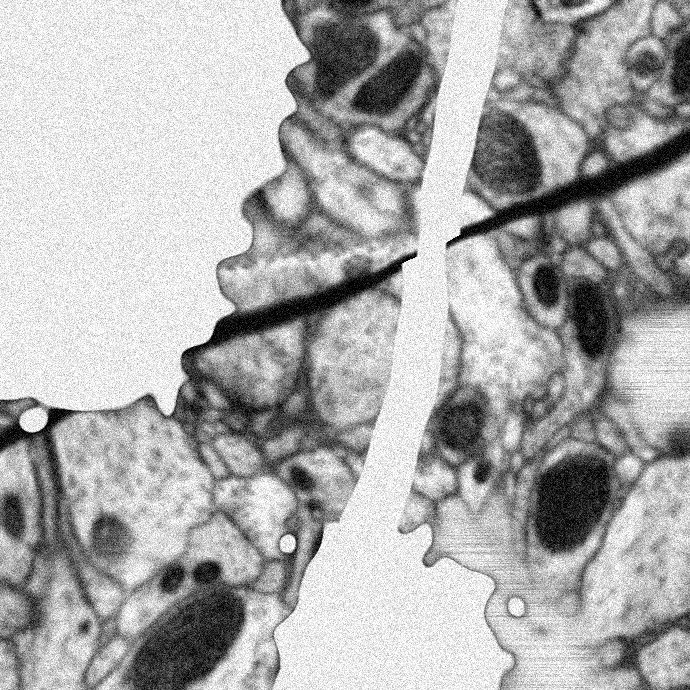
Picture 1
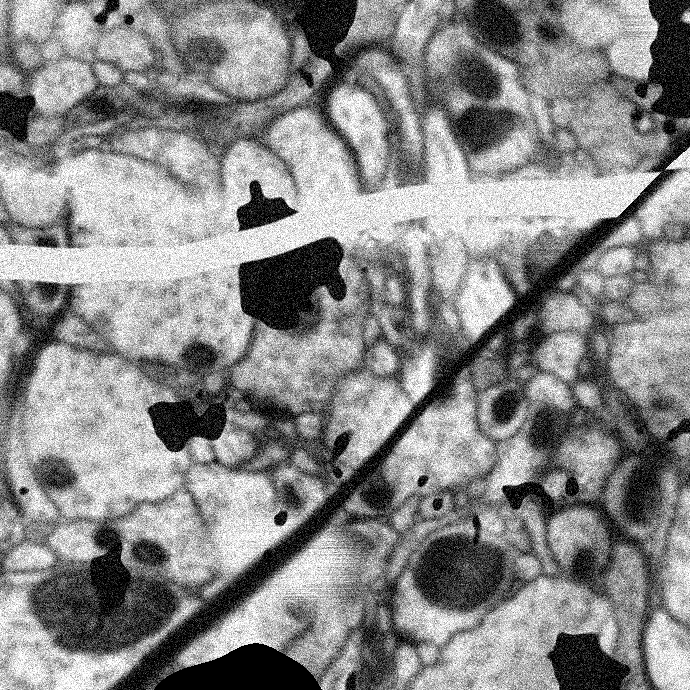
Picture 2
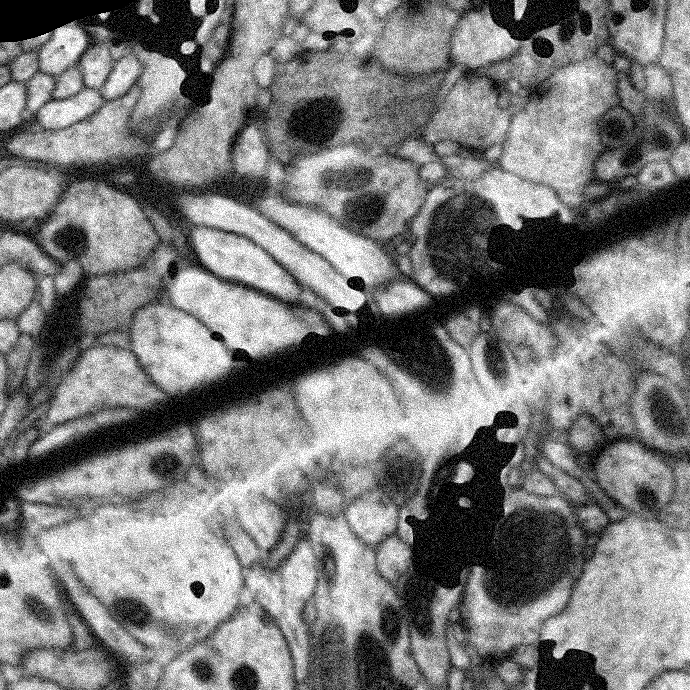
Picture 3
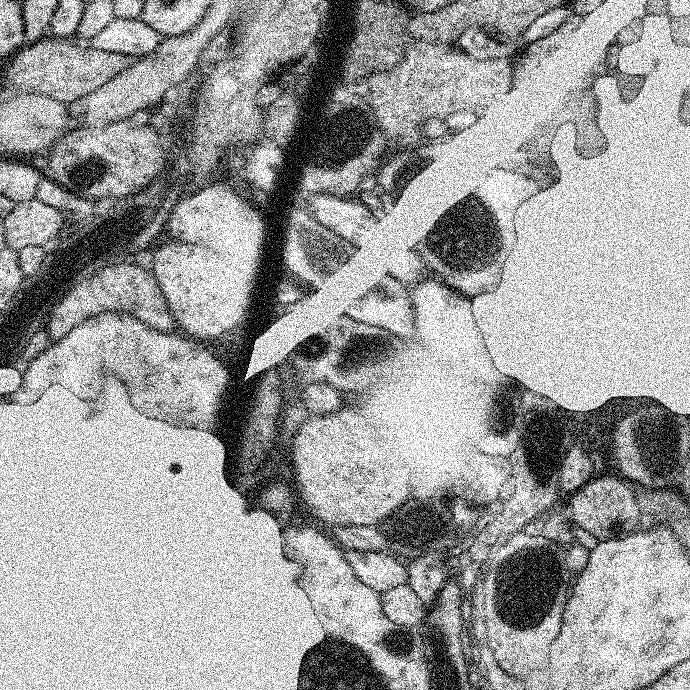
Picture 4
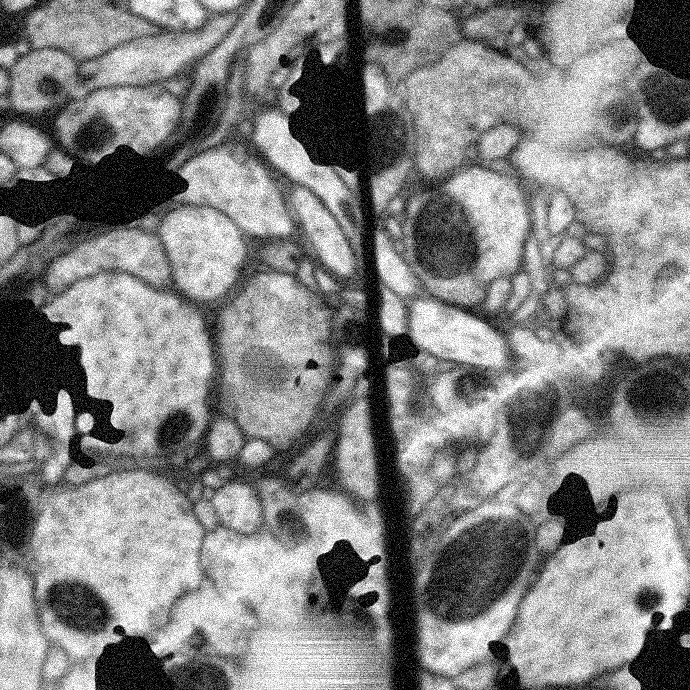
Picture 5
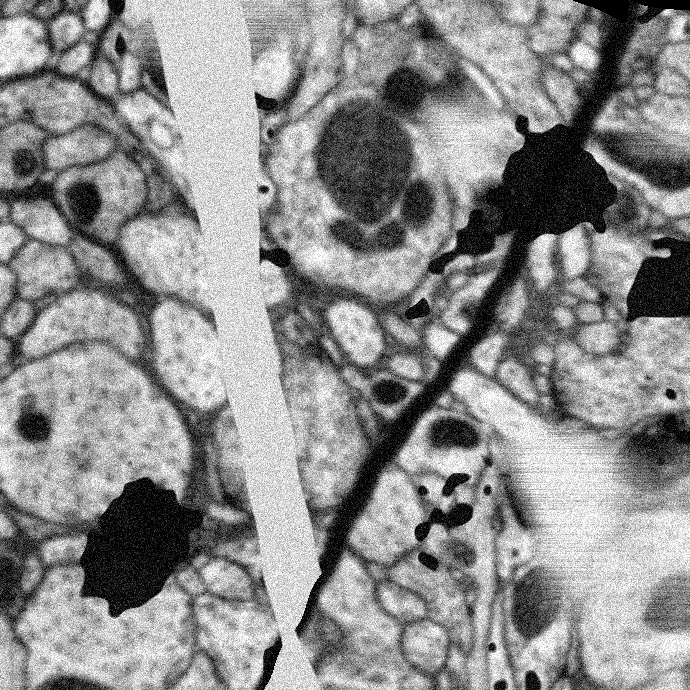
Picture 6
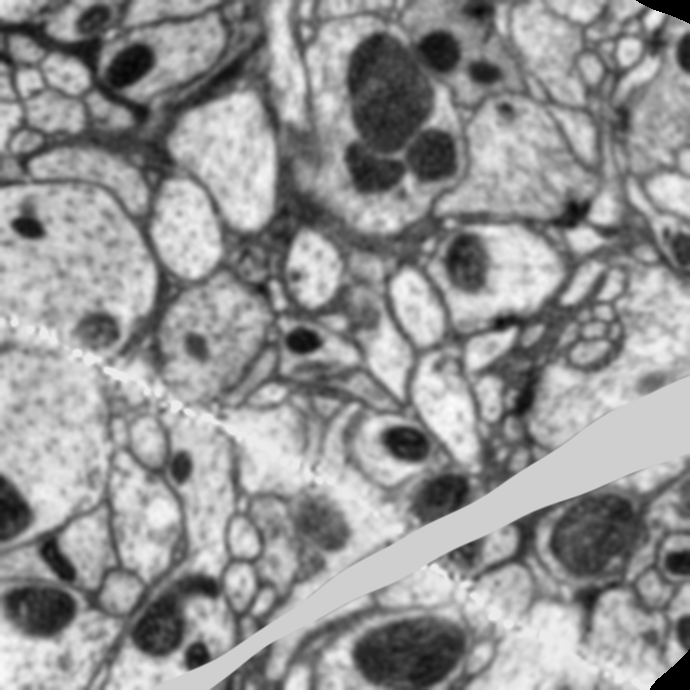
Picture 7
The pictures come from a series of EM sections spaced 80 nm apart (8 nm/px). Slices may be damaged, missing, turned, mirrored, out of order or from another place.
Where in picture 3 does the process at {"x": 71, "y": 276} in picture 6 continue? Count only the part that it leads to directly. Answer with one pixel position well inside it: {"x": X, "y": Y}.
{"x": 10, "y": 291}

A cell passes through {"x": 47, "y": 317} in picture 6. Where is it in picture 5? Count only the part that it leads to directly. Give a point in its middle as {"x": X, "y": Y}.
{"x": 139, "y": 254}

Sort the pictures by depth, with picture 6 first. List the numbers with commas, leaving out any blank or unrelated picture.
6, 7, 5, 4, 1, 2, 3

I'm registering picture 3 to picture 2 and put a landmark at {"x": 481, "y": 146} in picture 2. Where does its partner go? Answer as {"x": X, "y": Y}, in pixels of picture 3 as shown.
{"x": 378, "y": 221}

